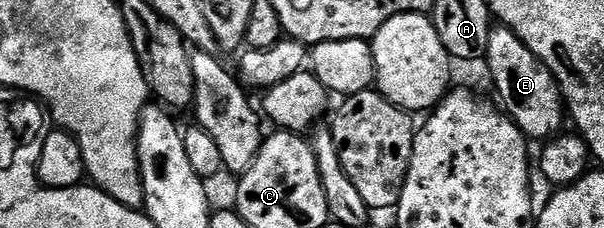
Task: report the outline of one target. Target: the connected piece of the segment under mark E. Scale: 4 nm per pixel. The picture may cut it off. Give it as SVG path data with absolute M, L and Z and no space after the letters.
M493 25L486 55L487 62L492 69L496 90L504 101L503 109L515 122L516 127L524 133L525 138L551 140L565 129L566 103L561 95L560 85L556 83L556 77L534 52L530 52L530 48L526 48L522 39L508 26Z

